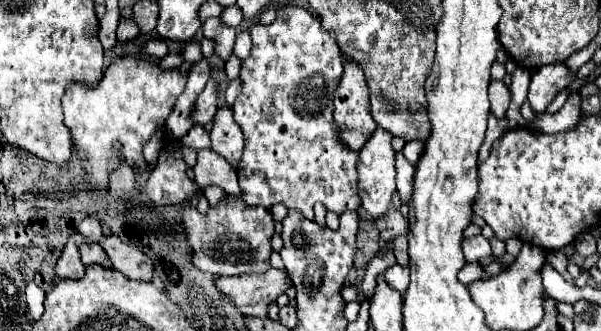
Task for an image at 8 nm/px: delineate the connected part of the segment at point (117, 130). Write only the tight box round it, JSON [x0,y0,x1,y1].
[62,56,186,188]

